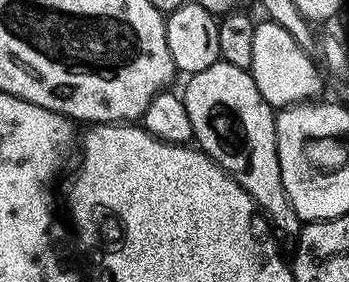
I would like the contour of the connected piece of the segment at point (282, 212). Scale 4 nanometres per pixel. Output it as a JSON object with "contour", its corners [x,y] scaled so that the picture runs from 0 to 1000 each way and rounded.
{"contour":[[[642,213],[619,216],[585,252],[536,277],[539,305],[521,316],[533,408],[544,408],[550,479],[559,511],[582,528],[613,578],[625,578],[682,652],[719,691],[725,716],[814,826],[857,830],[865,809],[860,766],[842,748],[819,677],[808,663],[808,606],[797,578],[797,507],[791,504],[791,401],[782,376],[751,351],[751,323],[728,294],[719,255]]]}

